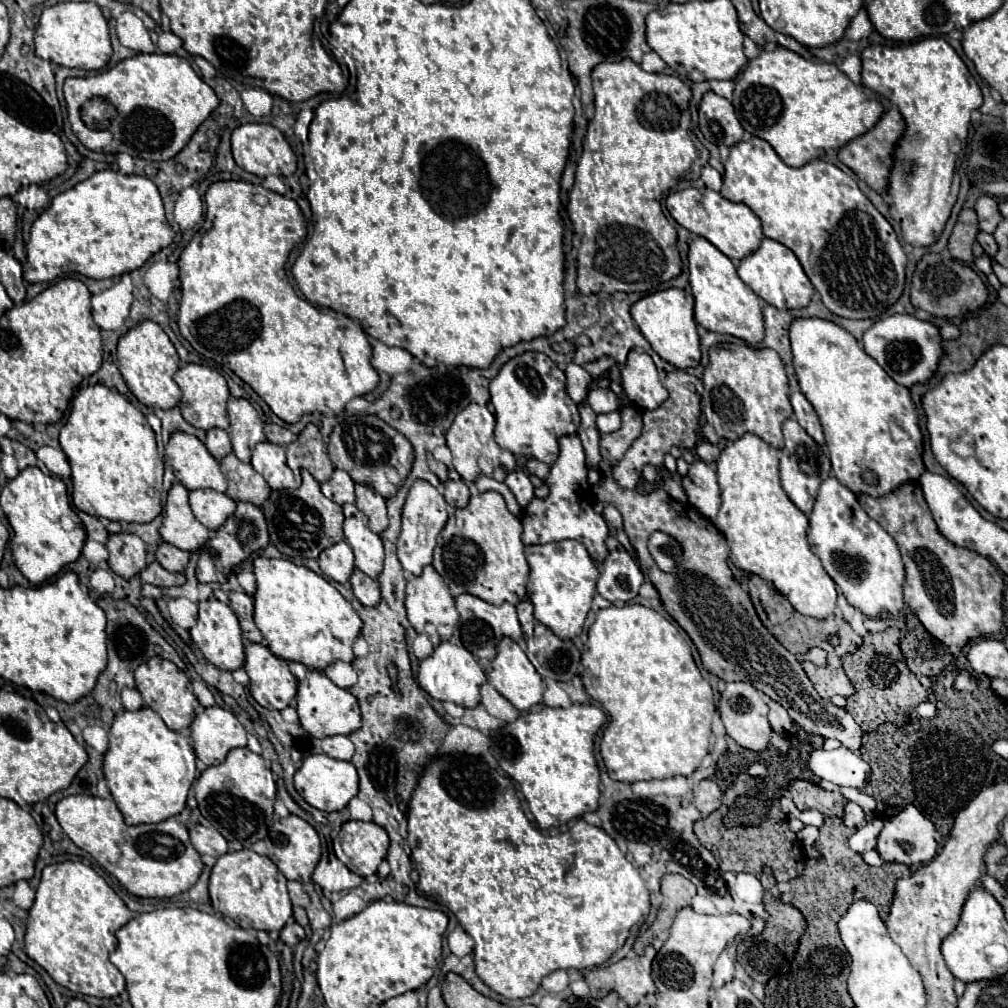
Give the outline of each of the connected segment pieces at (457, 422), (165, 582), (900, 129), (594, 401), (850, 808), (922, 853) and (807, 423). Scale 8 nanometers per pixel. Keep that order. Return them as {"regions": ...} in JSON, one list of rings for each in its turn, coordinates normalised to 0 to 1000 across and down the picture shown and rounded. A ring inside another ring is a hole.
{"regions":[[[[468,400],[452,412],[448,424],[442,428],[442,438],[450,453],[450,463],[460,477],[472,477],[474,471],[484,471],[492,477],[500,477],[500,473],[512,463],[510,451],[490,438],[490,422],[490,412],[484,408],[484,404]]],[[[157,557],[149,559],[141,568],[139,568],[139,574],[141,578],[149,578],[149,580],[155,580],[159,584],[163,582],[173,582],[173,580],[183,580],[185,572],[181,568],[169,568],[165,566]]],[[[881,106],[875,116],[871,118],[871,122],[859,130],[857,134],[845,138],[843,142],[839,142],[837,146],[831,148],[831,158],[843,166],[855,180],[859,180],[865,188],[869,188],[871,191],[877,191],[879,189],[879,182],[881,182],[881,172],[883,172],[883,164],[885,164],[885,158],[883,158],[883,152],[887,148],[887,144],[891,142],[891,138],[895,136],[897,132],[897,118],[893,114],[891,108],[887,106]]],[[[595,384],[587,386],[583,390],[583,400],[585,400],[587,408],[593,412],[595,410],[607,410],[607,408],[615,406],[615,398],[607,386],[595,386]]],[[[839,797],[839,801],[837,801],[837,818],[839,820],[853,820],[857,814],[859,814],[859,809],[857,809],[857,805],[855,805],[855,801],[853,799],[849,799],[849,797]]],[[[901,799],[895,803],[895,807],[883,811],[877,814],[877,822],[871,828],[871,838],[869,838],[873,850],[883,856],[897,856],[897,858],[911,858],[911,856],[921,856],[929,844],[929,822],[927,816],[907,799]]],[[[786,390],[784,392],[784,400],[788,404],[788,412],[792,416],[792,420],[800,426],[800,430],[813,441],[817,441],[817,432],[815,432],[815,422],[812,418],[812,412],[808,408],[808,404],[804,402],[804,398],[794,390]]]]}

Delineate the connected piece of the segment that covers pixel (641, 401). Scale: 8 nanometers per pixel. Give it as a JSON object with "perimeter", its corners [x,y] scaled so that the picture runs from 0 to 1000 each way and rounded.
{"perimeter":[[[635,346],[623,350],[621,364],[617,366],[617,384],[623,396],[637,406],[651,406],[663,396],[647,354]]]}

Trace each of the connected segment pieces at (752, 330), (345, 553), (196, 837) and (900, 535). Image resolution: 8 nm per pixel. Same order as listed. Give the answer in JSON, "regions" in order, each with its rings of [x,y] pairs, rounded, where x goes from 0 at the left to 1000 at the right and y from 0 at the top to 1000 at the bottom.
{"regions":[[[[690,235],[685,241],[683,267],[688,293],[688,316],[692,322],[702,328],[728,332],[744,342],[750,342],[758,336],[758,314],[752,293],[740,281],[736,281],[736,277],[730,273],[730,265],[716,249],[712,249],[698,235]]],[[[337,537],[317,549],[315,561],[317,561],[321,572],[343,580],[347,576],[347,570],[351,568],[351,549],[349,549],[347,541]]],[[[202,818],[188,820],[188,834],[198,848],[218,850],[226,844],[224,832],[210,820],[202,820]]],[[[909,477],[893,481],[879,493],[851,493],[857,507],[873,519],[891,539],[897,563],[897,596],[909,608],[917,624],[940,642],[956,642],[960,636],[990,628],[996,620],[996,576],[992,566],[974,551],[948,543],[929,523]]]]}

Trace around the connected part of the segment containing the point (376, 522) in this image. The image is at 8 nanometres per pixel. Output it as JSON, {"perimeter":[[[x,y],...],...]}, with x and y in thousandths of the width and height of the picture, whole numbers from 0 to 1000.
{"perimeter":[[[353,481],[353,503],[365,513],[367,525],[371,529],[379,529],[385,523],[385,509],[383,509],[383,495],[377,493],[365,481]]]}

